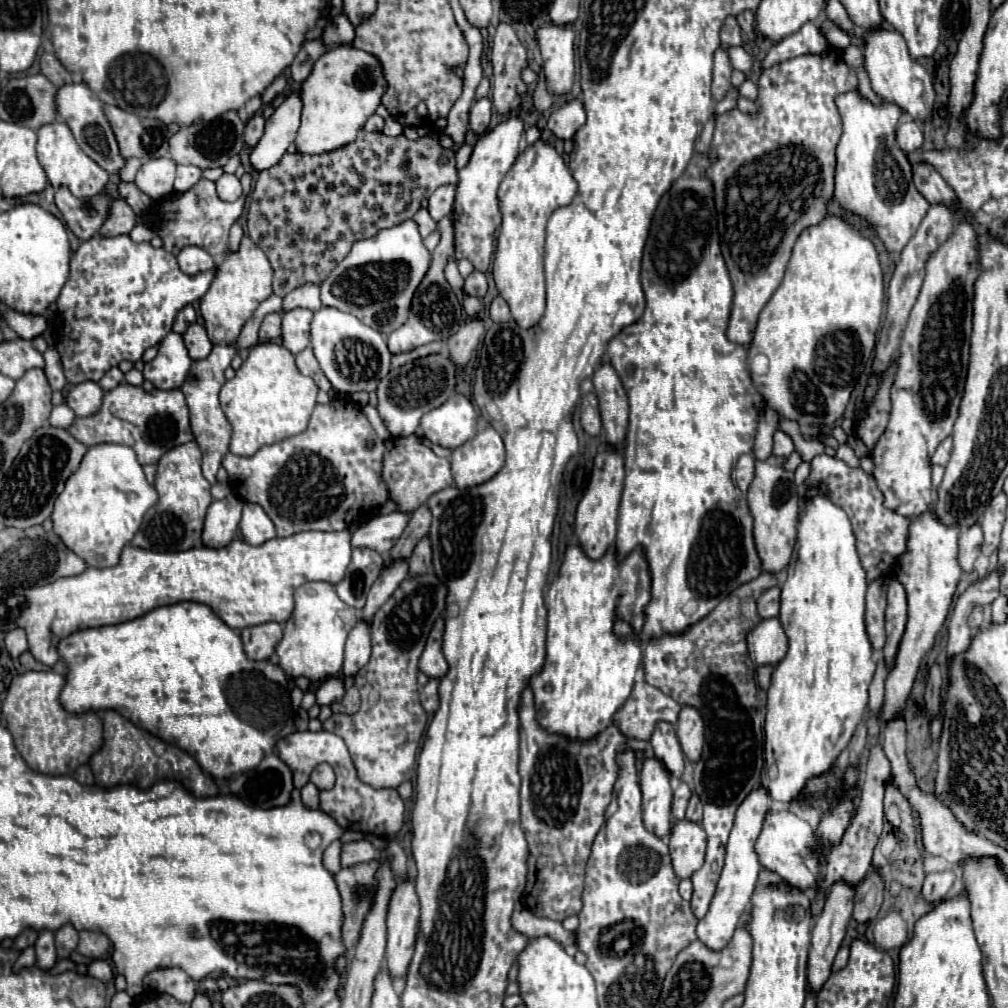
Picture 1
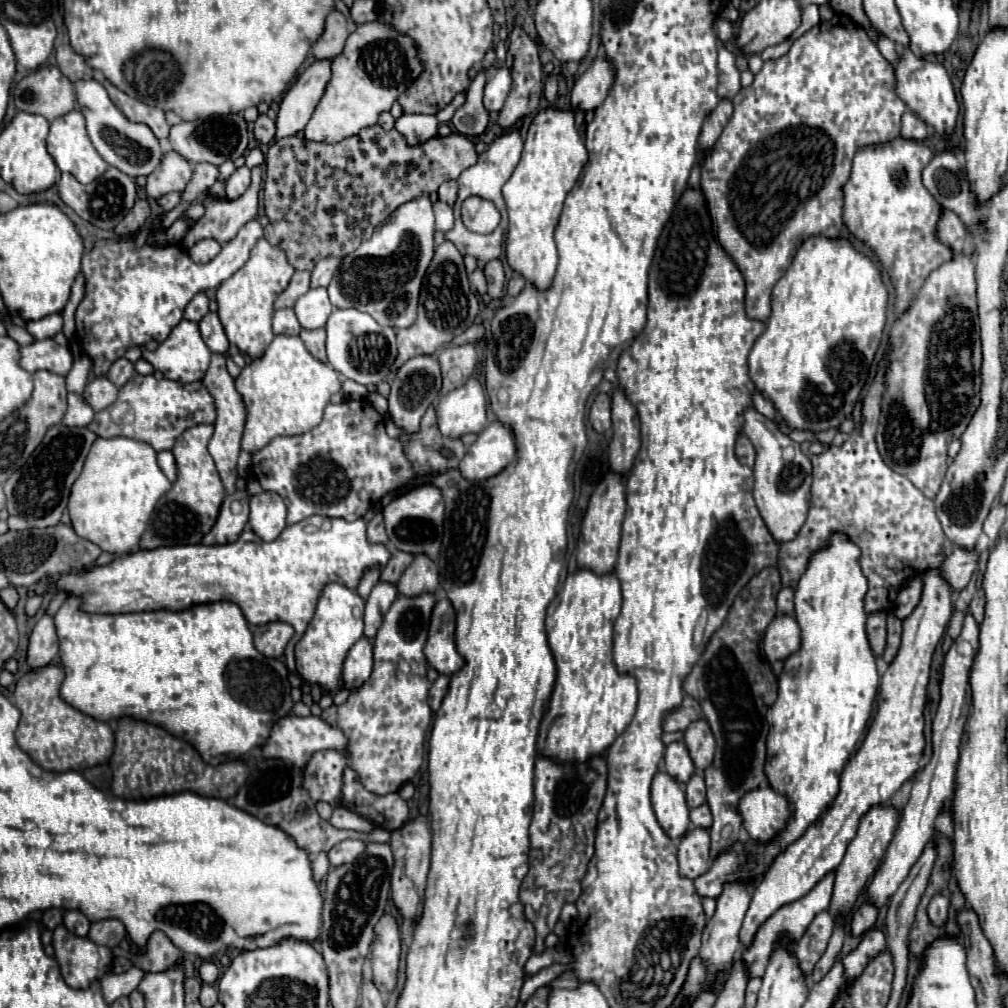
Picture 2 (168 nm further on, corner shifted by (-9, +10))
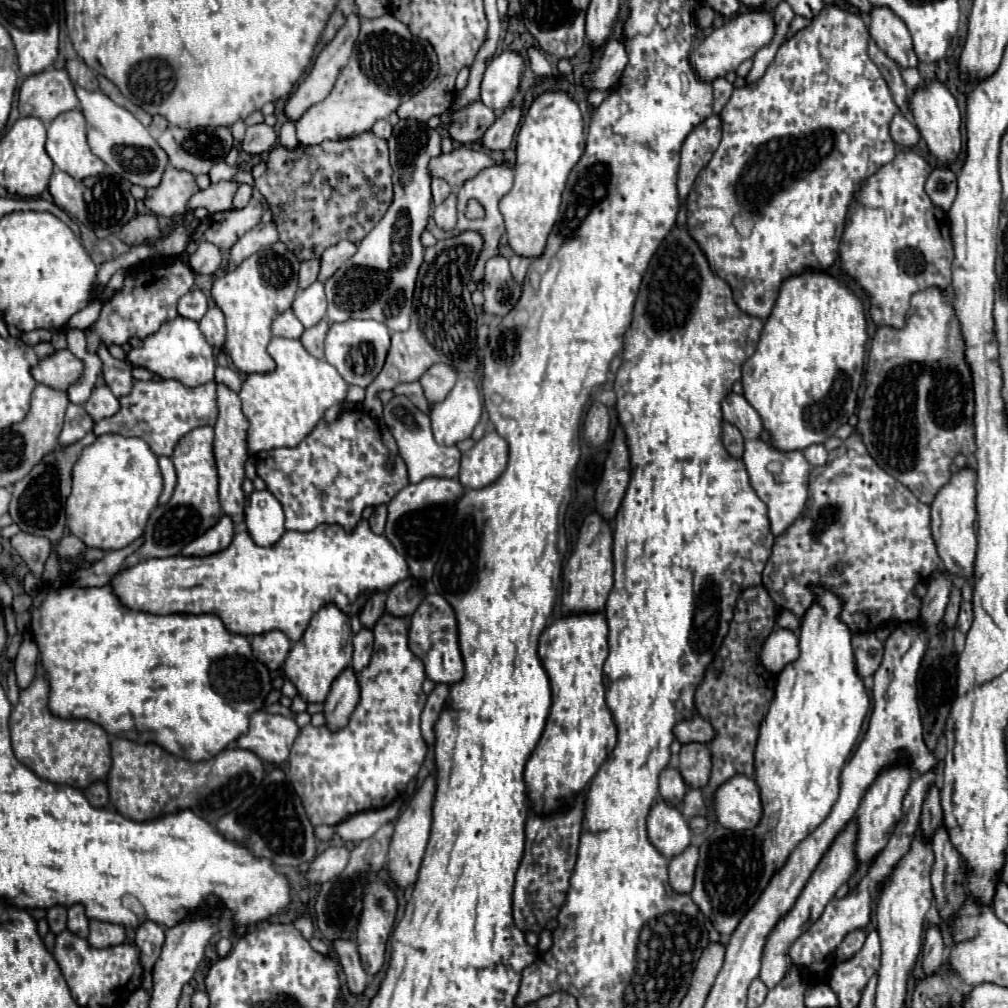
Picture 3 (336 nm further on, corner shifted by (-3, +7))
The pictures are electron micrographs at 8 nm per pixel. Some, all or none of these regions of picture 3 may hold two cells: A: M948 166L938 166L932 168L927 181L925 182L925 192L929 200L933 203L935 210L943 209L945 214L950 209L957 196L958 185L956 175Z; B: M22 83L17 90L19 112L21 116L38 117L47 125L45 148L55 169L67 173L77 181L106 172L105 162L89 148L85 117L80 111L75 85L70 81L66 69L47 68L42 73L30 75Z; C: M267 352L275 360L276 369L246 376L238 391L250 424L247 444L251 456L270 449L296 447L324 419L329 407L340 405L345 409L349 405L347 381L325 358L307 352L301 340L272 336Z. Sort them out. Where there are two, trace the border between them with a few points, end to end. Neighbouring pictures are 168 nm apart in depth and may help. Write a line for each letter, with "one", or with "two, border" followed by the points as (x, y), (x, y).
A: one
B: two, border (79, 108), (72, 108), (61, 112), (47, 125)
C: one

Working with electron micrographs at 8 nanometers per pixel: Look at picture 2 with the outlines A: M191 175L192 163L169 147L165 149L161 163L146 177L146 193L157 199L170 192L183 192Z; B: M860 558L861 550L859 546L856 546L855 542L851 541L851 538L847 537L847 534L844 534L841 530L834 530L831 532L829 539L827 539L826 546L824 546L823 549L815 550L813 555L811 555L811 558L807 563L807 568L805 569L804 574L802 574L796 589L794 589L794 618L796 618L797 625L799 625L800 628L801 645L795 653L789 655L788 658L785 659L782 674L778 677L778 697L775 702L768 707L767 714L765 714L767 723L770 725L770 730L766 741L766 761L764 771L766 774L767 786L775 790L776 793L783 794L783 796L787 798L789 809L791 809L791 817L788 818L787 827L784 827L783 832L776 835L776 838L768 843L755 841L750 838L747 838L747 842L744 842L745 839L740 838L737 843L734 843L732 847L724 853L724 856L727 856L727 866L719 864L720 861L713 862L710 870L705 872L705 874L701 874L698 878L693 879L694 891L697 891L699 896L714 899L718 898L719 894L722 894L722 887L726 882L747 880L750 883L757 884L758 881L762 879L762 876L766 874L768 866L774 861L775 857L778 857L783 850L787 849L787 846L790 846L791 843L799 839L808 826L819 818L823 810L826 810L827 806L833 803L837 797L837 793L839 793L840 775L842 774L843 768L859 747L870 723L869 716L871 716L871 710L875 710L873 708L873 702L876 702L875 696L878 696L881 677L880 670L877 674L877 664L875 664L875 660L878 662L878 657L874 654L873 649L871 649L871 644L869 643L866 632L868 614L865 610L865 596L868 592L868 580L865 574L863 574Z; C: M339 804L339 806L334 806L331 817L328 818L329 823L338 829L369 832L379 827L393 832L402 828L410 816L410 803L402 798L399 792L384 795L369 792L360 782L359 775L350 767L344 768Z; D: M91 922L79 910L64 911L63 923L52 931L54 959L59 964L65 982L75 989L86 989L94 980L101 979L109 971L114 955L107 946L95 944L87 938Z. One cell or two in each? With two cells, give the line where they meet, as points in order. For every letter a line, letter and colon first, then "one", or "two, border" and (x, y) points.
A: one
B: one
C: two, border (339, 805), (351, 809), (376, 826)
D: two, border (62, 925), (71, 932), (86, 937)

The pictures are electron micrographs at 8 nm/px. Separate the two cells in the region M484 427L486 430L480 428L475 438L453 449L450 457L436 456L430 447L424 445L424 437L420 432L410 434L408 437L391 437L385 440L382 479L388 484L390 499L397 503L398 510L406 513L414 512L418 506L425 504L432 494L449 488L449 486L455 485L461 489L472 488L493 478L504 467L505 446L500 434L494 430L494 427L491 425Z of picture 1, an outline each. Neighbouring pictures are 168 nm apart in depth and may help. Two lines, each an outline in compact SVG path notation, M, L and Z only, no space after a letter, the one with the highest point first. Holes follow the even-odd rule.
M484 427L486 430L480 428L475 438L452 451L450 465L457 488L466 489L484 484L504 467L503 440L494 427Z
M420 432L408 437L391 437L385 440L382 479L388 484L390 499L394 500L401 512L411 513L435 494L455 485L450 457L439 457L423 443Z

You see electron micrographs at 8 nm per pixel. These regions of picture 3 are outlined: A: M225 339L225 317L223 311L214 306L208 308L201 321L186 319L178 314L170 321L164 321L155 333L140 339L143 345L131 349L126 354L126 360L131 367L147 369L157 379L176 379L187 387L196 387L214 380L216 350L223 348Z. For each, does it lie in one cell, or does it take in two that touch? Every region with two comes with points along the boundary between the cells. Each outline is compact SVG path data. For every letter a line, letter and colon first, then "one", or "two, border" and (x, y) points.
A: two, border (198, 321), (202, 335), (216, 349)

